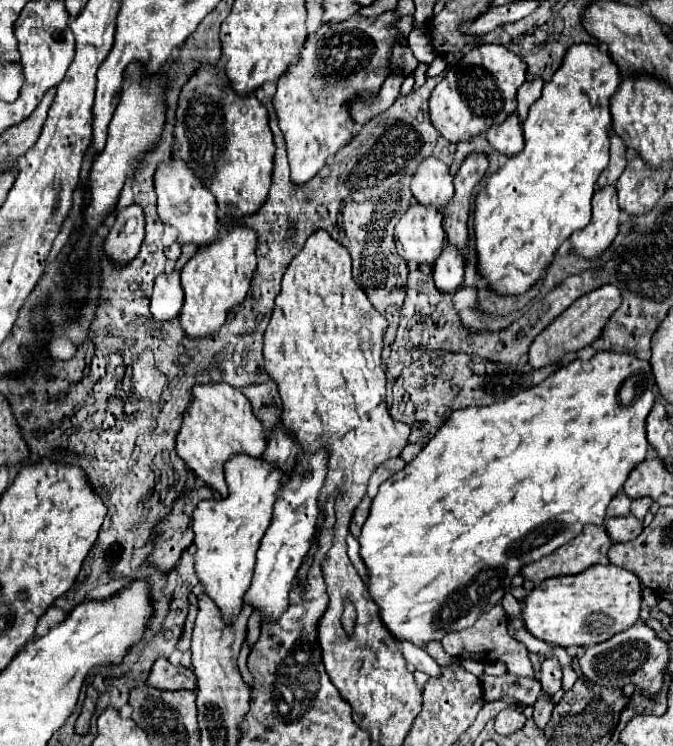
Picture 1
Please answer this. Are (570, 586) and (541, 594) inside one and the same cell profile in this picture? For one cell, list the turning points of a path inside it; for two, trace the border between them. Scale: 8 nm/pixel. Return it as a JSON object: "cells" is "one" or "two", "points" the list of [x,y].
{"cells":"one","points":[[555,592]]}

